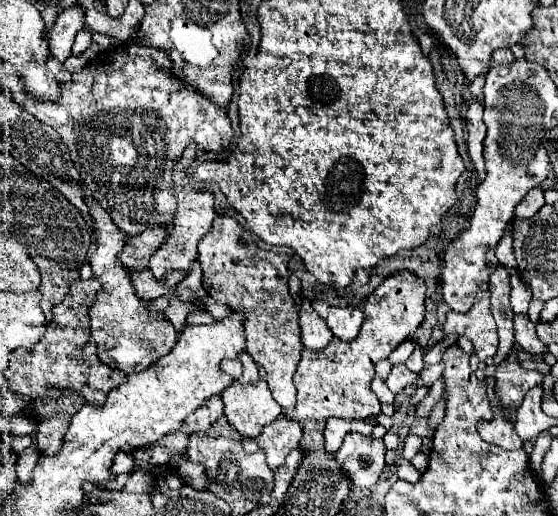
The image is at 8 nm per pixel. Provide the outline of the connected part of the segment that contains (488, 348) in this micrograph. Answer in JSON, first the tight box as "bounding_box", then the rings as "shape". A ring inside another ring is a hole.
{"bounding_box":[444,291,498,361],"shape":[[[480,291],[468,313],[450,311],[444,321],[444,335],[468,337],[480,361],[492,357],[498,349],[498,333],[490,311],[490,291]]]}

